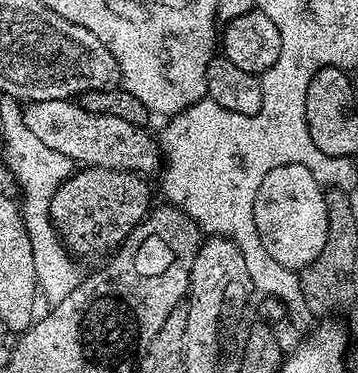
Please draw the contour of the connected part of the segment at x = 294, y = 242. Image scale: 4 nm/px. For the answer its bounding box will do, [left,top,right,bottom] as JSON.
[254,164,329,269]

